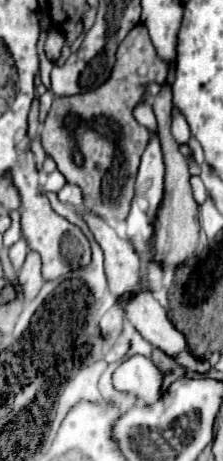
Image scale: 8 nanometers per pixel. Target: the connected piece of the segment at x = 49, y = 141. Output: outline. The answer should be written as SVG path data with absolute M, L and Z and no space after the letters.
M135 25L127 37L117 47L117 61L115 69L111 71L109 79L87 93L79 93L75 97L55 97L53 107L47 113L47 119L41 129L41 143L49 157L55 159L57 169L65 175L67 183L81 187L83 191L83 205L87 213L93 213L103 219L125 221L131 211L133 195L135 195L135 177L139 169L141 153L147 145L149 131L141 127L133 117L133 107L143 97L143 85L147 83L165 83L167 77L167 63L157 55L155 45L149 39L145 25Z

